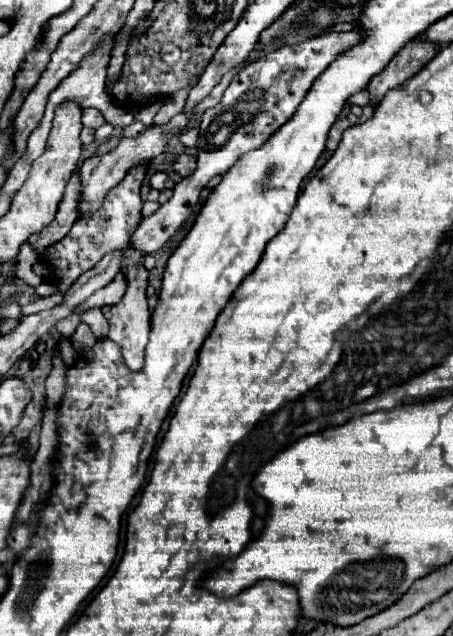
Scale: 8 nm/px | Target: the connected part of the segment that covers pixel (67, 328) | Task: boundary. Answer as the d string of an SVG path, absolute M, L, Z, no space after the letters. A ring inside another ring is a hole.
M72 313L70 317L66 317L66 319L62 319L62 323L56 323L56 327L58 327L58 331L62 333L62 335L66 335L66 337L70 337L74 331L76 331L76 327L78 327L78 323L80 323L80 315L82 313Z

